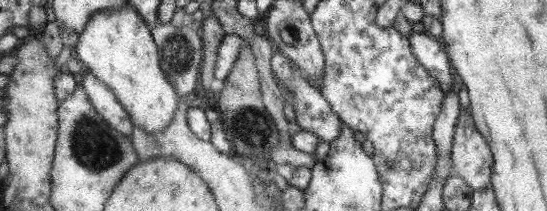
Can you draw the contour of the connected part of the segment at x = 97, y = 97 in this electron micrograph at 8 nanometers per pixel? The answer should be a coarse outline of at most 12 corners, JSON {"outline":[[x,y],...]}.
{"outline":[[89,73],[82,79],[91,103],[106,123],[131,138],[130,115],[116,93]]}

